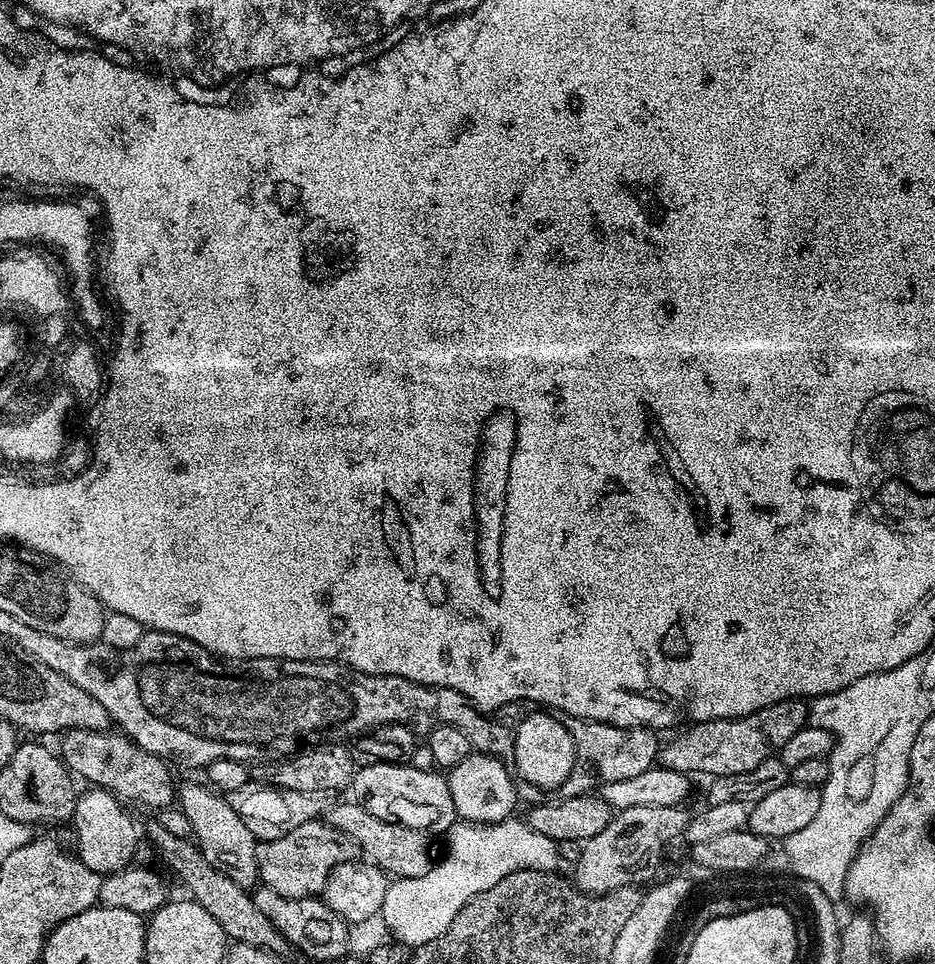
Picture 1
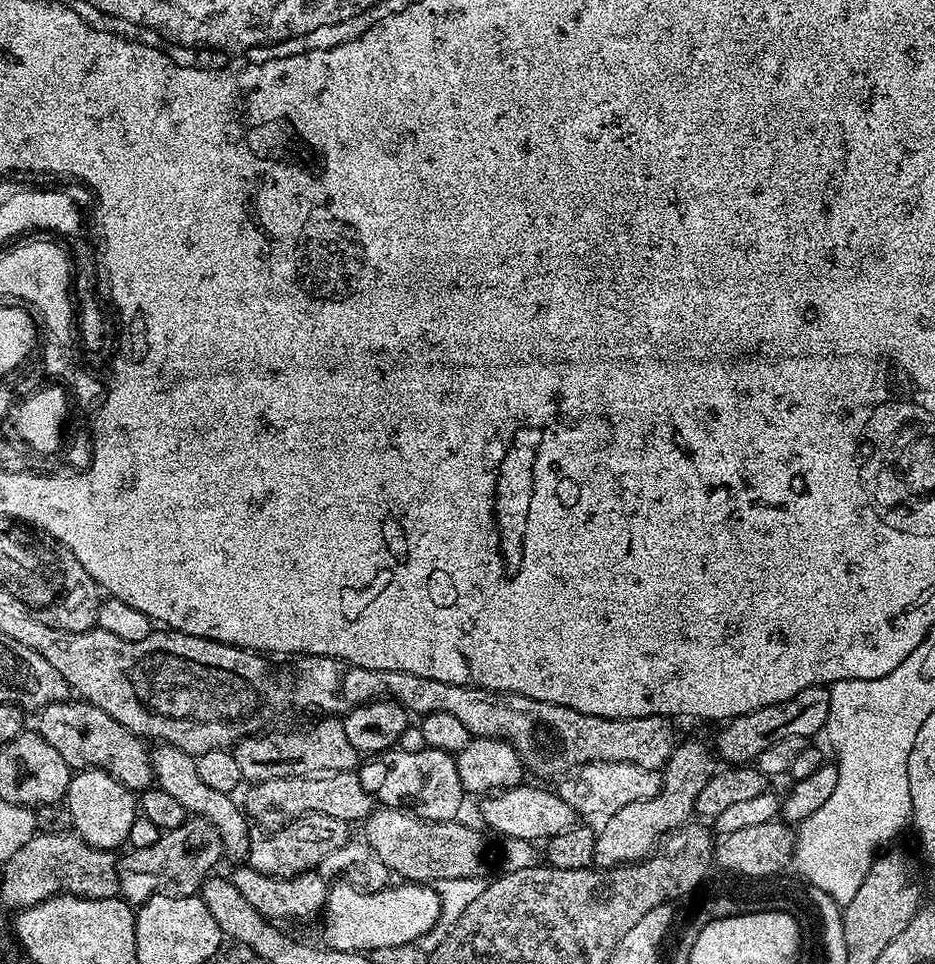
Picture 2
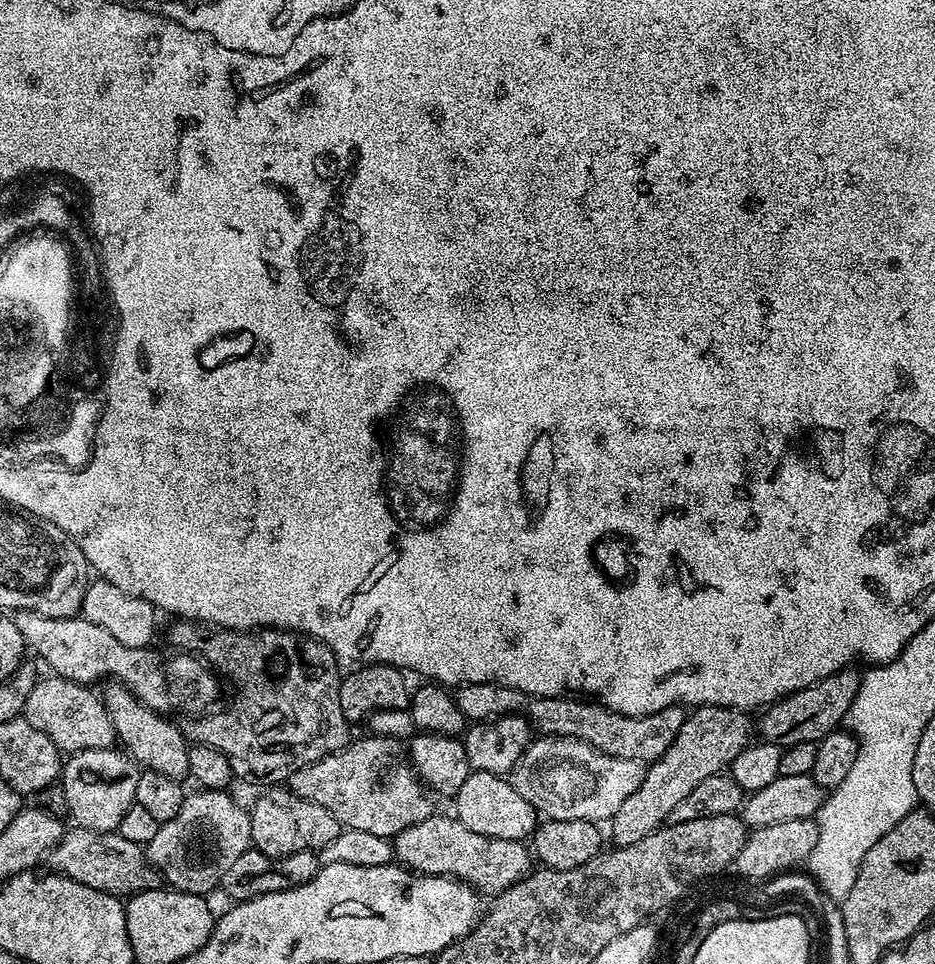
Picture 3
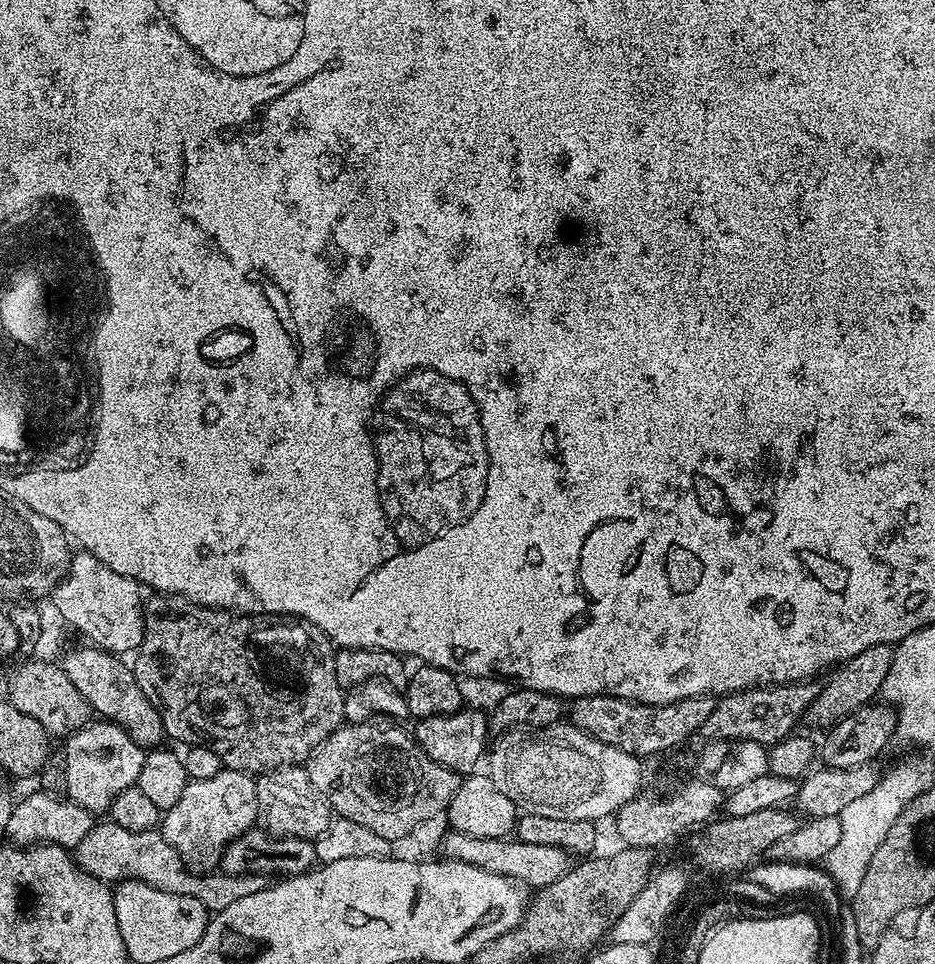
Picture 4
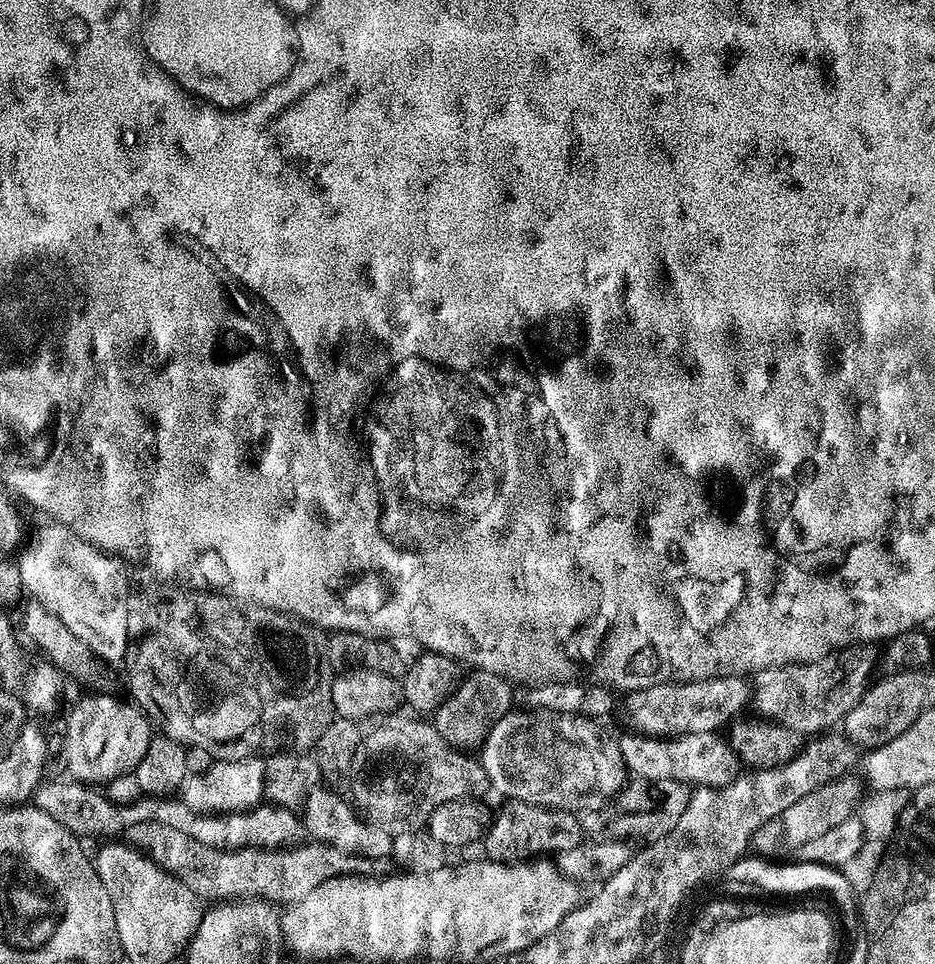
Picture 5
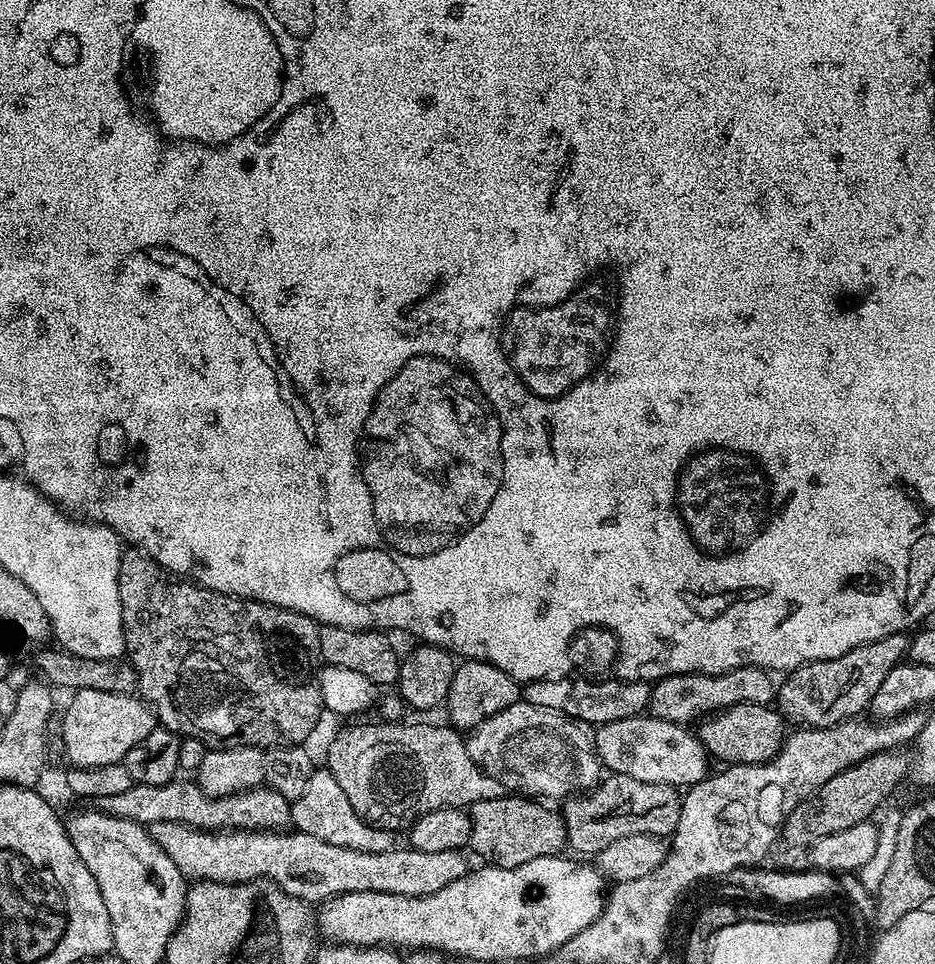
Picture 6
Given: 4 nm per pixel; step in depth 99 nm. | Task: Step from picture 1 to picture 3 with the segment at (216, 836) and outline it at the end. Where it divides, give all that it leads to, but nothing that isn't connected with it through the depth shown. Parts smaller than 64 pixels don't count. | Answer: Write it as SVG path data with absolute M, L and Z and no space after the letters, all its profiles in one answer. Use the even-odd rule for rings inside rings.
M108 682L103 685L102 699L114 722L116 739L141 769L161 772L174 780L183 781L188 776L189 741L181 725L171 724L167 715L147 708L124 684Z

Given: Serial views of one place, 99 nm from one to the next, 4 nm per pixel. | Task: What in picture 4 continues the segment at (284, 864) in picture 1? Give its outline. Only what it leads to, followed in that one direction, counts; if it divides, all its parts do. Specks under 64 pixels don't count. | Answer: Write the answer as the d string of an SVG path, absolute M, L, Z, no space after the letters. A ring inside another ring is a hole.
M299 764L259 773L255 777L258 794L257 821L271 835L297 836L315 842L332 824L334 813L327 798L310 782L307 767Z

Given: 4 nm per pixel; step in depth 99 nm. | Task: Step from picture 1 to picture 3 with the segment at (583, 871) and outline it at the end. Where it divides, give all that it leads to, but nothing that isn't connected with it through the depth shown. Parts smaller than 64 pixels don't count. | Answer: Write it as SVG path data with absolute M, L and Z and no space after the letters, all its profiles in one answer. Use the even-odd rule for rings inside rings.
M706 704L689 711L682 722L682 730L678 730L678 738L674 738L674 742L670 742L666 754L662 754L647 765L642 778L642 786L638 786L638 790L634 790L634 794L630 794L630 798L626 798L626 802L622 802L622 806L618 806L618 810L613 814L610 821L612 836L616 839L613 841L617 845L642 842L642 838L655 832L671 817L672 812L701 782L711 776L721 775L725 769L731 766L734 758L738 758L738 754L742 754L742 750L748 747L753 739L754 720L748 716L751 715L739 708L723 708L713 704Z

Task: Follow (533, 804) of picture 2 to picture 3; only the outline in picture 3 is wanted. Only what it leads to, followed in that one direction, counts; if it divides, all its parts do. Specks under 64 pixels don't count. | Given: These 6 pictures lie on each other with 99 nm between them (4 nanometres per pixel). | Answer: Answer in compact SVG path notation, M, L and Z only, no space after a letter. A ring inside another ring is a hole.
M469 771L466 782L454 793L456 800L455 819L466 826L466 830L474 830L474 834L486 834L486 838L506 838L507 840L527 841L535 832L538 813L518 790L503 776Z

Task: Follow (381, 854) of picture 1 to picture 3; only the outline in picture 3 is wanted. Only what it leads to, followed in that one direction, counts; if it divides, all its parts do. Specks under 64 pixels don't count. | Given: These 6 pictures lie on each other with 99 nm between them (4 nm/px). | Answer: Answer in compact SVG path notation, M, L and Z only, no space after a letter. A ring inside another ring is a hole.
M433 814L398 833L394 838L395 859L421 876L453 877L477 893L485 892L488 898L505 892L533 871L534 856L527 843L474 834L474 830L466 830L460 820L448 816Z

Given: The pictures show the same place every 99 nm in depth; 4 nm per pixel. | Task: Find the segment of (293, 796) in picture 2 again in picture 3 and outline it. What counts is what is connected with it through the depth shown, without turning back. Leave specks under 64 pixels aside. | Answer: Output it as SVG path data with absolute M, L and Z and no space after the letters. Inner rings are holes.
M368 734L365 740L353 739L342 751L324 756L318 762L298 770L286 784L293 796L301 796L303 800L318 802L318 806L330 810L330 814L334 814L336 821L344 828L366 830L366 834L395 838L402 830L434 814L433 793L426 790L406 755L405 745L394 736Z

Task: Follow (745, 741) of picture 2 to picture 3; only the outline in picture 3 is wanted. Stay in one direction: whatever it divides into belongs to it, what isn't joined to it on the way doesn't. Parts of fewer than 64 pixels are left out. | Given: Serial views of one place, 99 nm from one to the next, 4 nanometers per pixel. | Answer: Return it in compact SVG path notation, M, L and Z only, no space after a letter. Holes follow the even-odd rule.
M849 666L837 672L834 676L827 676L801 692L791 692L783 700L767 705L765 714L758 720L758 732L770 744L787 746L798 742L816 744L825 740L830 733L837 731L845 723L850 702L854 702L854 694L858 694L861 673L855 667Z

